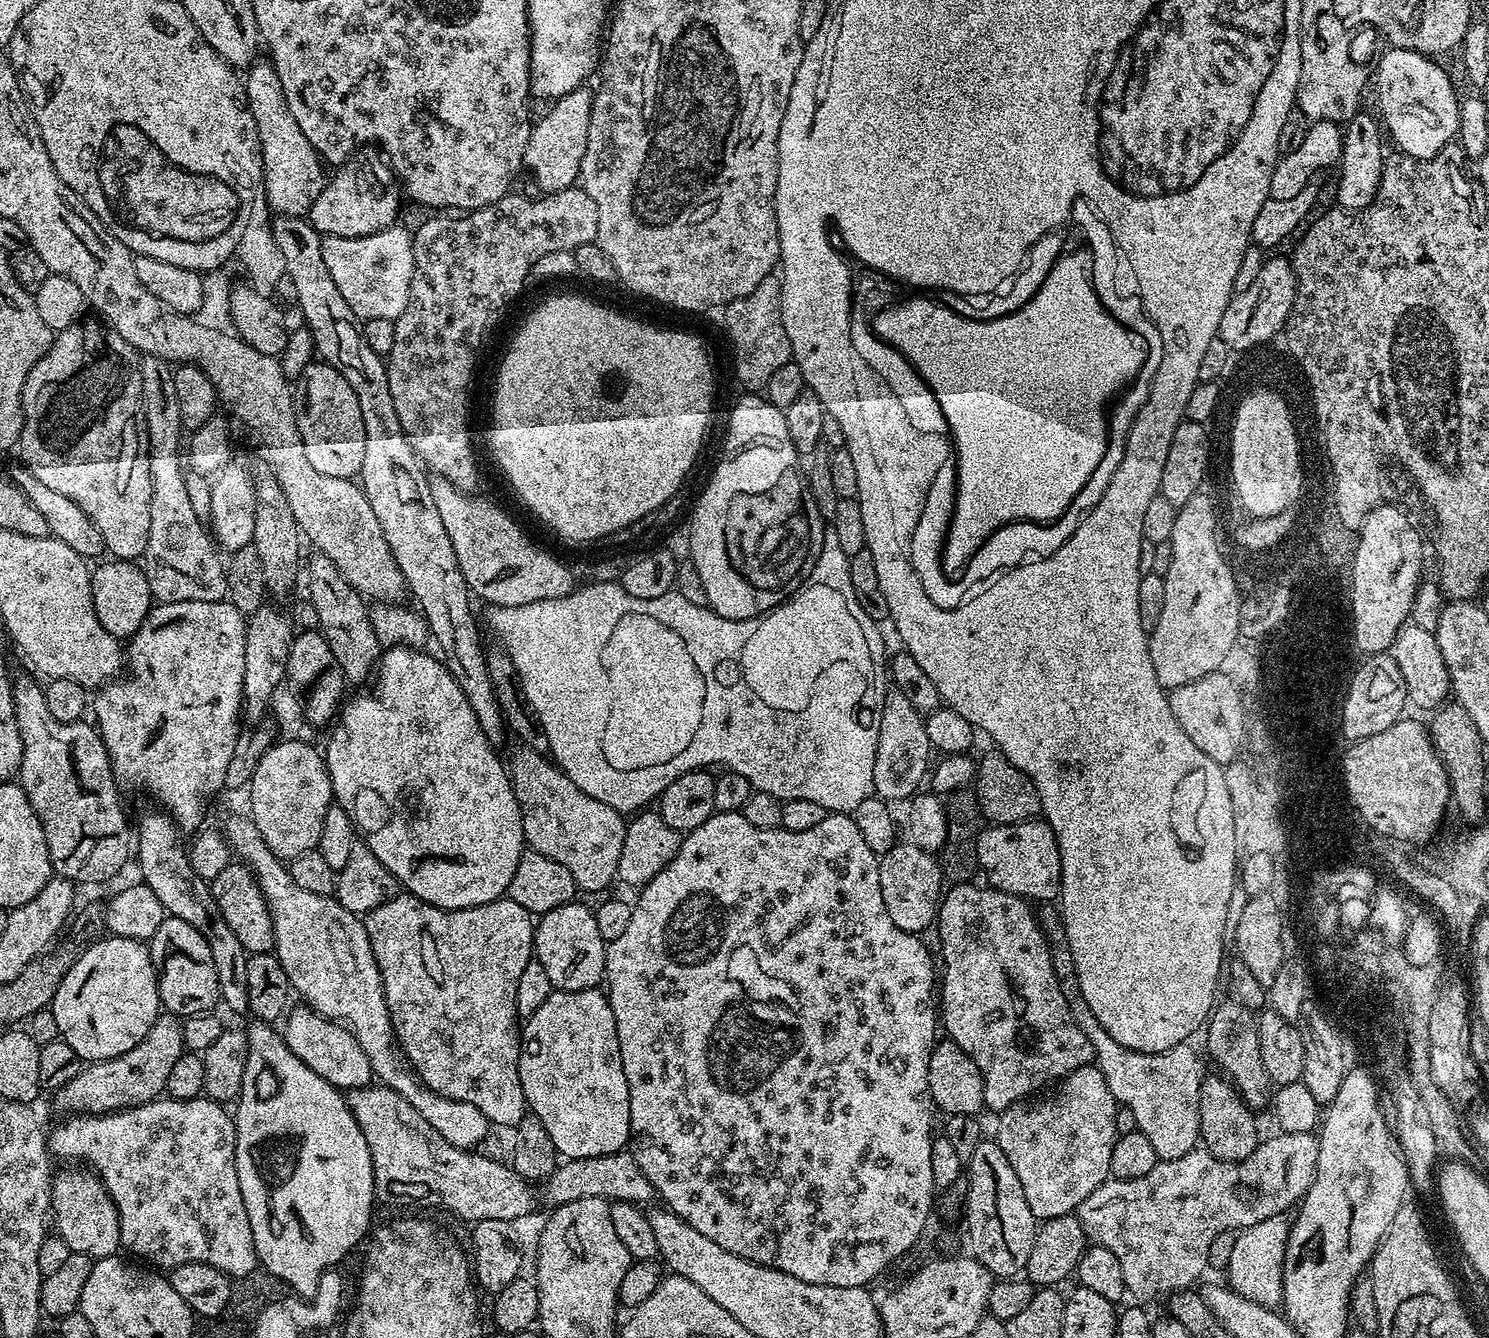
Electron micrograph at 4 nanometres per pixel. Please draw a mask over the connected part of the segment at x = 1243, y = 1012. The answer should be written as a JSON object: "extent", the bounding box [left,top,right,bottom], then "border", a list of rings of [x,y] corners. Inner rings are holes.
{"extent":[1206,998,1270,1110],"border":[[[1231,998],[1225,1000],[1225,1004],[1217,1003],[1215,1005],[1214,1011],[1206,1021],[1206,1032],[1208,1028],[1208,1052],[1212,1055],[1213,1062],[1221,1068],[1217,1069],[1236,1087],[1237,1092],[1240,1093],[1244,1103],[1249,1108],[1253,1110],[1259,1110],[1259,1108],[1267,1109],[1270,1104],[1270,1081],[1266,1074],[1266,1066],[1262,1066],[1262,1050],[1260,1049],[1258,1034],[1256,1033],[1257,1021],[1249,1009],[1237,1004]]]}

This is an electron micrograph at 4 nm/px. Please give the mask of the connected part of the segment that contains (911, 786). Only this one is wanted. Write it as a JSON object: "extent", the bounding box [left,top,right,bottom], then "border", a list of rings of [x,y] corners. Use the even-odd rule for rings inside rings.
{"extent":[872,687,934,802],"border":[[[889,687],[884,694],[882,722],[878,726],[878,750],[874,758],[872,783],[875,795],[885,802],[907,801],[921,787],[919,784],[923,780],[925,783],[930,772],[928,759],[931,756],[934,756],[934,749],[930,738],[926,738],[924,716],[918,710],[914,710],[910,698],[906,698],[906,694],[902,694],[900,688]]]}

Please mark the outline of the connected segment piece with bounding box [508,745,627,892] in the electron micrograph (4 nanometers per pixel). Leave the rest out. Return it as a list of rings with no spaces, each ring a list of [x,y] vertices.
[[[524,745],[516,748],[508,758],[508,769],[523,818],[525,843],[566,866],[581,891],[598,892],[613,883],[625,842],[627,821],[623,813],[580,790],[543,753]]]

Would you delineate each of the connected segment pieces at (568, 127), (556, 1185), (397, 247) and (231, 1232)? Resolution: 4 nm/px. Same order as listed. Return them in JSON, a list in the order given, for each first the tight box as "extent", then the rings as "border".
[{"extent":[524,86,593,193],"border":[[[581,86],[560,97],[540,121],[532,124],[532,133],[524,151],[524,168],[536,179],[541,193],[566,190],[580,179],[582,154],[586,154],[586,138],[592,113],[593,93],[586,89],[587,87]]]},{"extent":[543,1151,654,1206],"border":[[[631,1151],[602,1154],[598,1158],[565,1159],[543,1181],[544,1200],[551,1206],[578,1202],[578,1198],[602,1198],[606,1201],[625,1200],[631,1204],[647,1205],[654,1193],[646,1174],[634,1162]]]},{"extent":[322,226,414,321],"border":[[[393,226],[378,234],[358,238],[323,237],[322,254],[334,286],[346,298],[353,317],[361,321],[374,318],[396,320],[406,310],[410,298],[410,282],[414,274],[414,250],[411,231]]]},{"extent":[46,1098,258,1278],"border":[[[157,1098],[150,1101],[148,1104],[139,1104],[136,1108],[122,1108],[118,1112],[106,1112],[103,1114],[72,1114],[67,1117],[68,1120],[65,1124],[60,1124],[57,1126],[53,1132],[49,1131],[47,1133],[46,1139],[48,1141],[48,1146],[53,1157],[65,1156],[68,1160],[76,1160],[72,1162],[79,1162],[81,1165],[87,1166],[95,1175],[99,1176],[100,1181],[104,1184],[104,1188],[110,1194],[110,1198],[114,1202],[114,1206],[118,1210],[118,1218],[120,1219],[120,1246],[121,1249],[126,1253],[133,1252],[136,1256],[141,1256],[144,1261],[149,1265],[155,1266],[160,1270],[171,1270],[179,1266],[180,1264],[209,1264],[214,1266],[218,1270],[225,1272],[227,1276],[233,1278],[243,1278],[246,1276],[251,1276],[253,1272],[257,1271],[258,1261],[256,1258],[256,1247],[254,1246],[254,1234],[250,1230],[250,1218],[246,1214],[246,1202],[242,1202],[242,1186],[238,1186],[238,1170],[236,1169],[236,1121],[235,1119],[228,1118],[224,1120],[224,1116],[220,1113],[221,1105],[217,1101],[210,1100],[207,1098],[197,1098],[195,1100],[174,1100],[171,1098]]]}]

